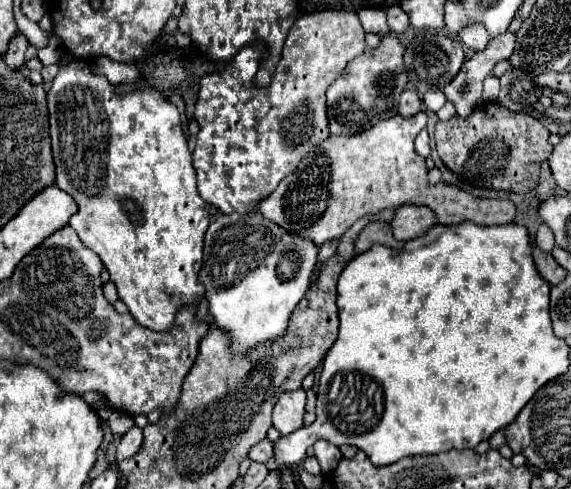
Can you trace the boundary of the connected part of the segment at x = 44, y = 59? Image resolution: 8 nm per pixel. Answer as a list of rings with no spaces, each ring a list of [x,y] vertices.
[[[53,36],[53,38],[51,38],[51,44],[49,44],[47,48],[37,50],[37,58],[41,60],[41,64],[43,64],[43,66],[57,64],[59,54],[61,54],[61,48],[63,48],[63,44],[59,42],[59,36]]]

